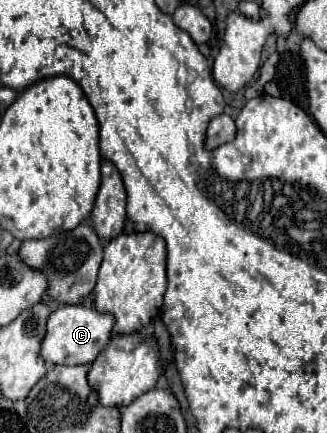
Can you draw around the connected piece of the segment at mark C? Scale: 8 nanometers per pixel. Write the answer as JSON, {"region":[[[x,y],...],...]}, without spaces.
{"region":[[[82,304],[60,306],[48,318],[48,334],[42,342],[42,356],[48,364],[92,364],[98,354],[106,348],[112,338],[114,314],[98,312],[96,308],[86,308]]]}

